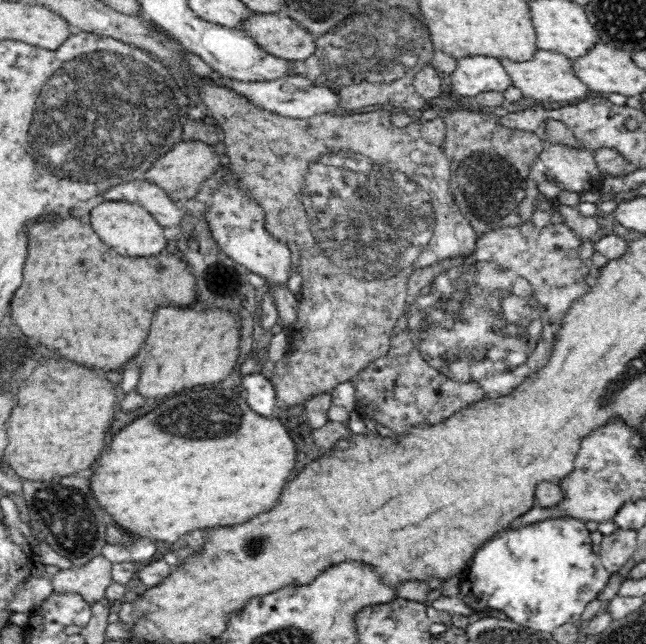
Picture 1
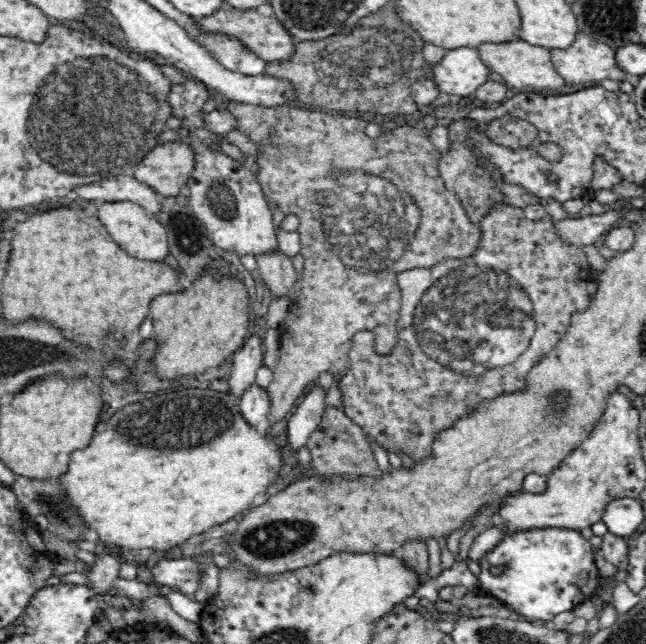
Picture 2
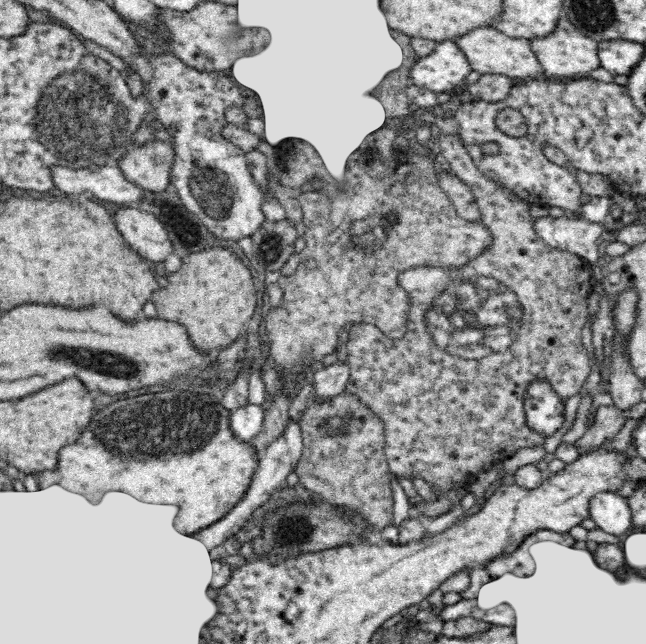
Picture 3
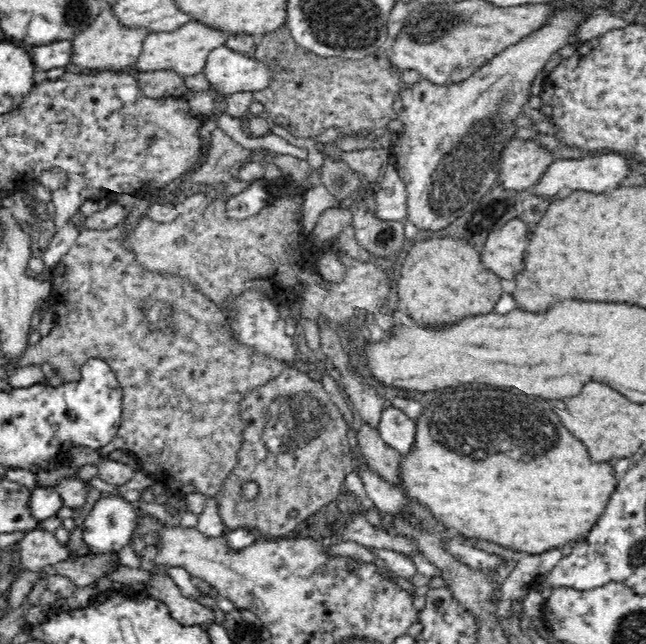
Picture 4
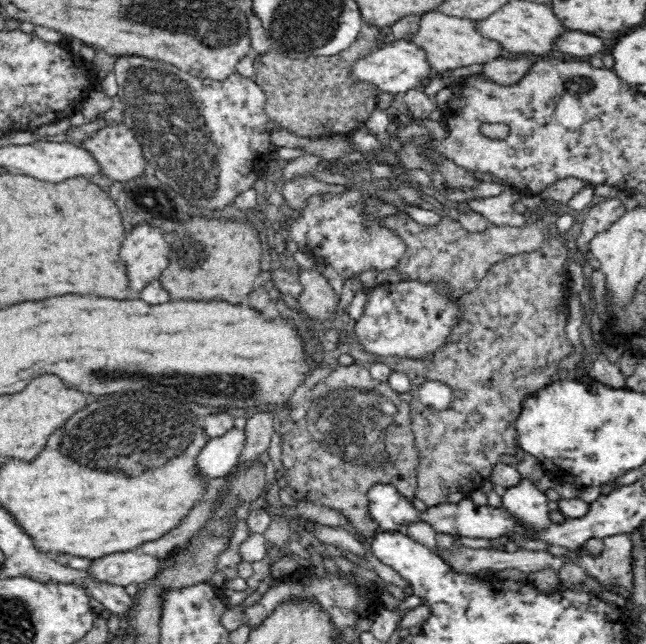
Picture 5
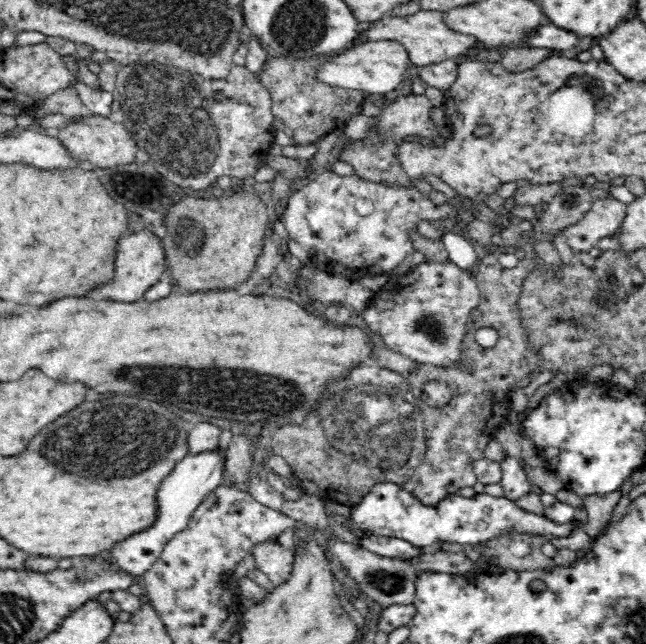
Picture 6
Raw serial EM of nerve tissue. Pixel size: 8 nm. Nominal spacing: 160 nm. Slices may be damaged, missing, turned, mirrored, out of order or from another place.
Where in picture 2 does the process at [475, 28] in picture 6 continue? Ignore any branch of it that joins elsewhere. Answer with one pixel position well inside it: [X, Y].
[589, 62]

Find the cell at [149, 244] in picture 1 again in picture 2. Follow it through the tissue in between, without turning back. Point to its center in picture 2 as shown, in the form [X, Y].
[144, 237]

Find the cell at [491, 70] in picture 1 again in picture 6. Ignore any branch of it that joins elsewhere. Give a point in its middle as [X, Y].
[379, 67]

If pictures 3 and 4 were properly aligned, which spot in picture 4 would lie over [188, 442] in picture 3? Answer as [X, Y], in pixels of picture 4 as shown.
[447, 438]

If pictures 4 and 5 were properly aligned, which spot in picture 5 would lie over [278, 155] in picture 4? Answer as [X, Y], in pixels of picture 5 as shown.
[377, 151]

